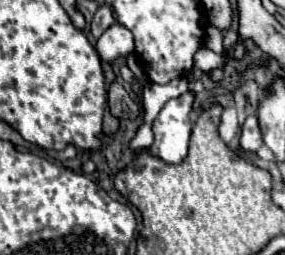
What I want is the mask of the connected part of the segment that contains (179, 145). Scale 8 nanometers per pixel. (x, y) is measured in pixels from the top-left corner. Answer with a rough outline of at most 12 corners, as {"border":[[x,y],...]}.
{"border":[[194,93],[165,103],[153,121],[151,153],[167,163],[187,155]]}

